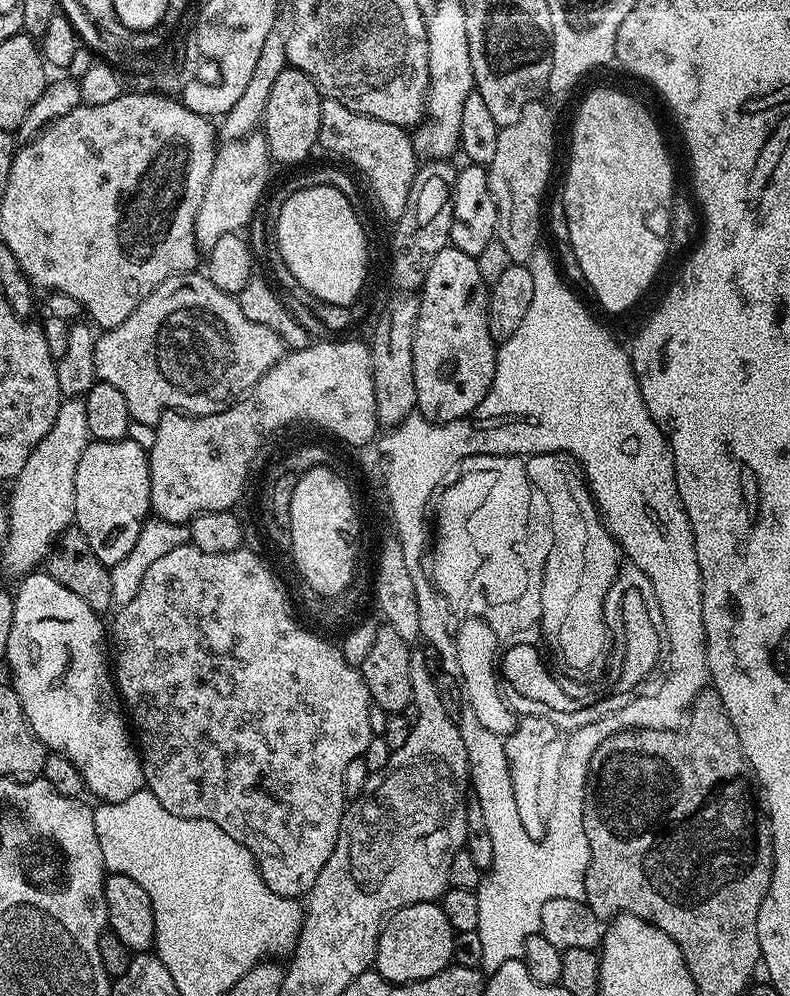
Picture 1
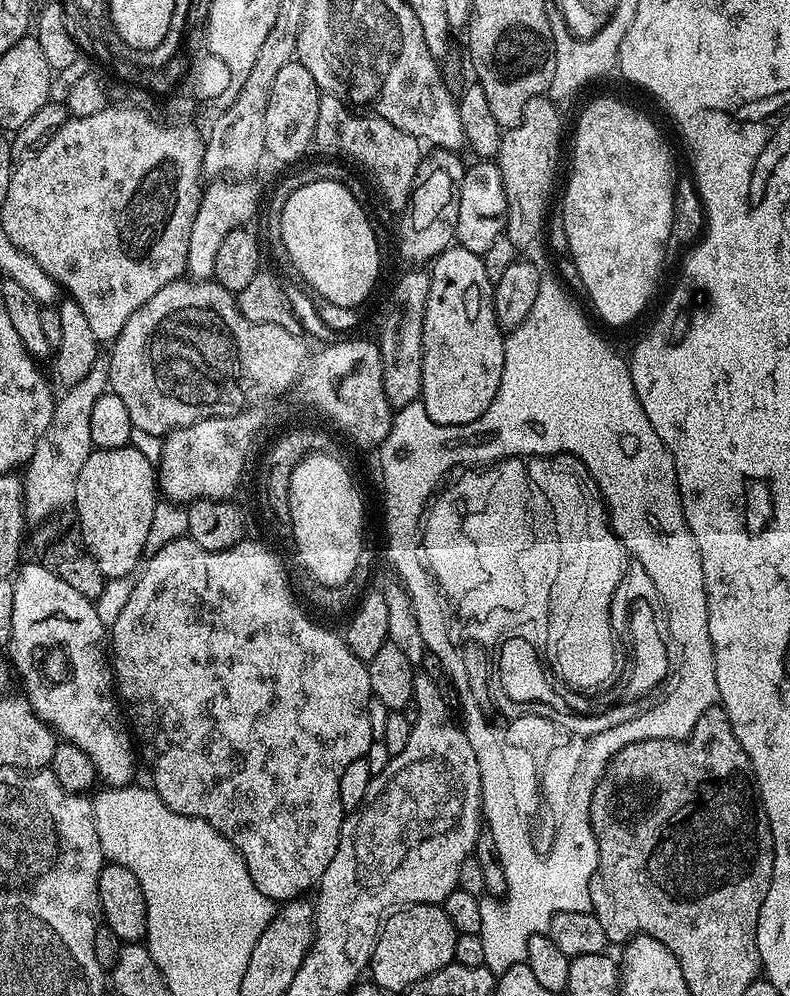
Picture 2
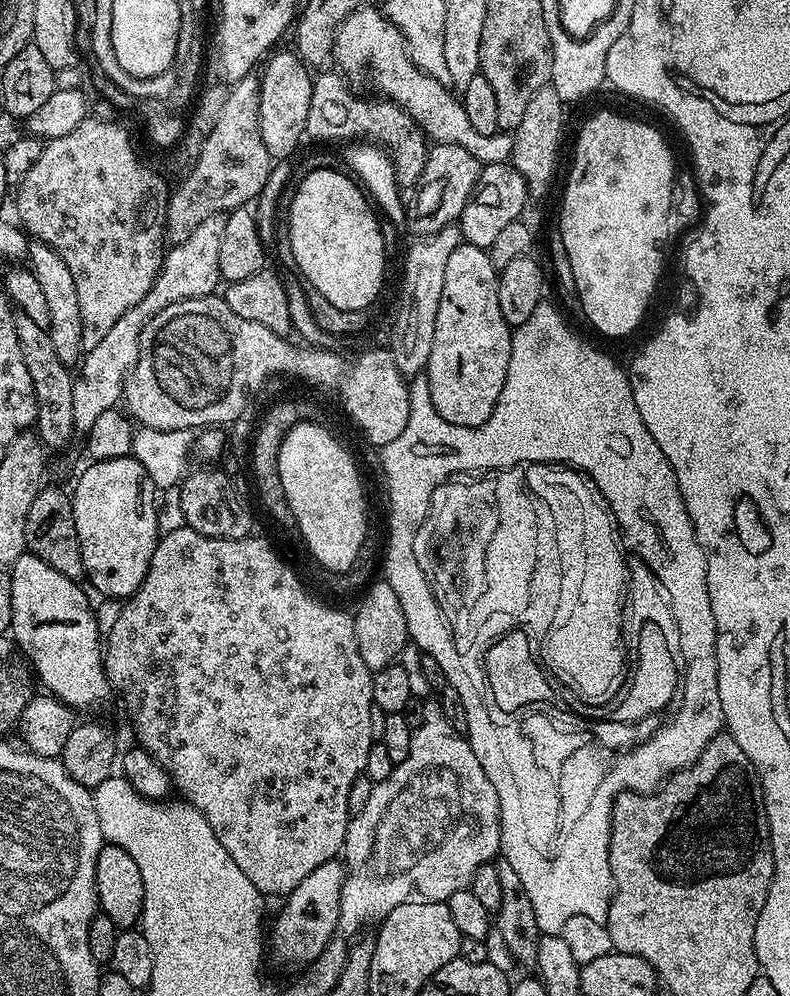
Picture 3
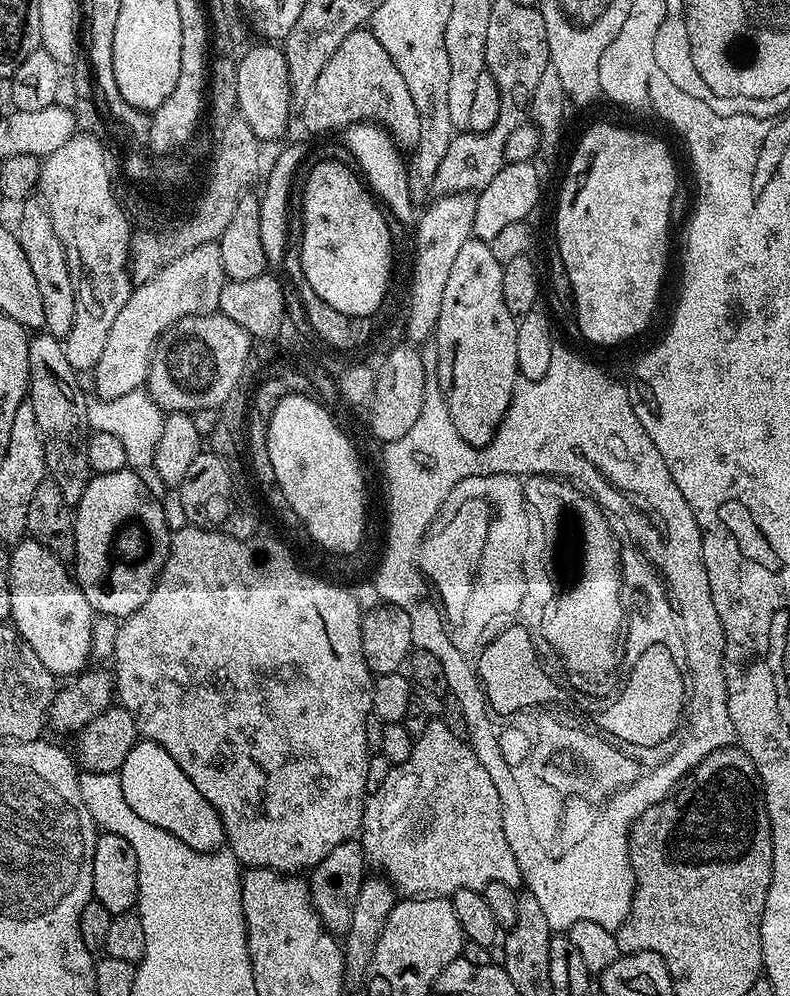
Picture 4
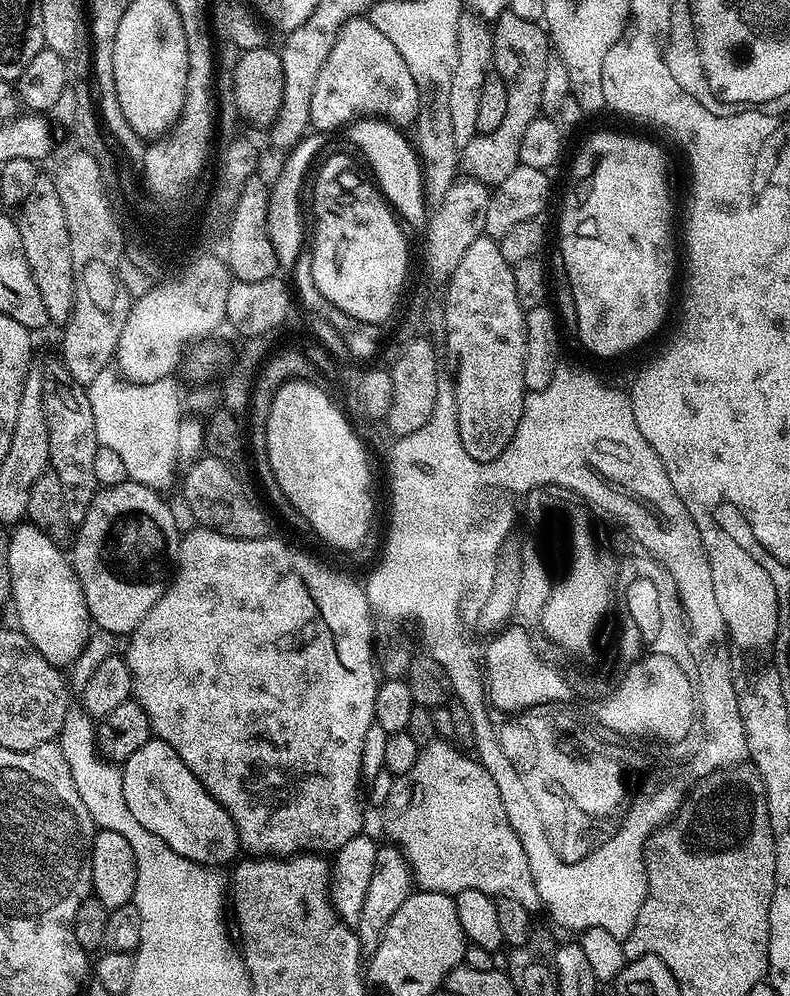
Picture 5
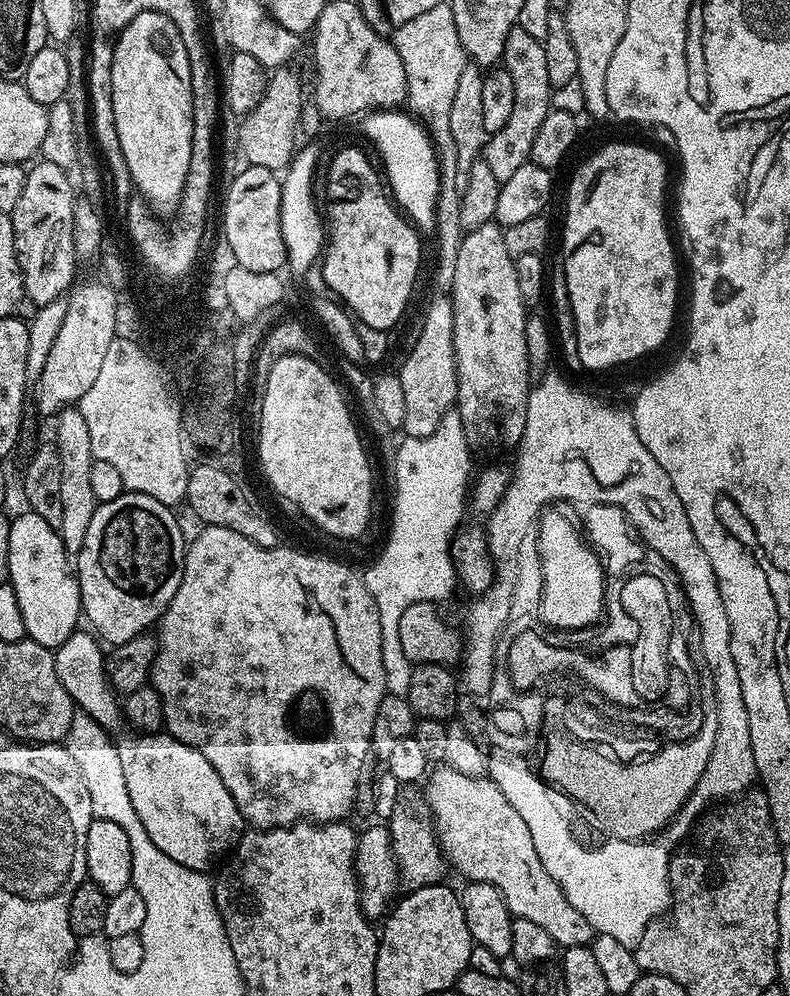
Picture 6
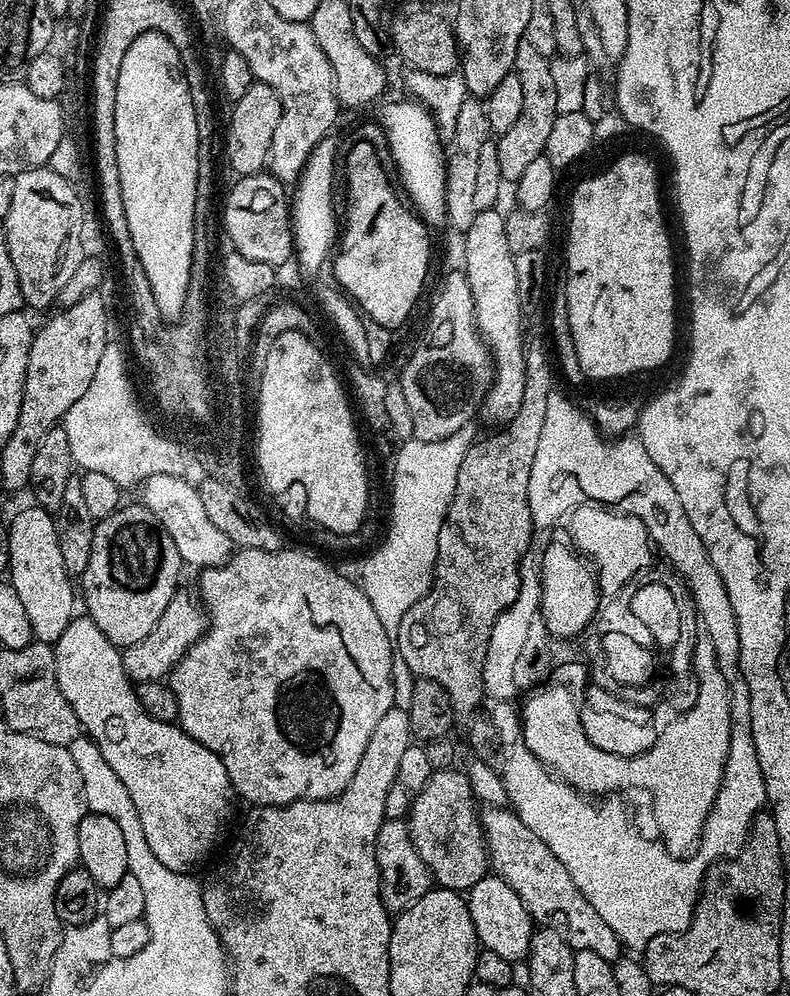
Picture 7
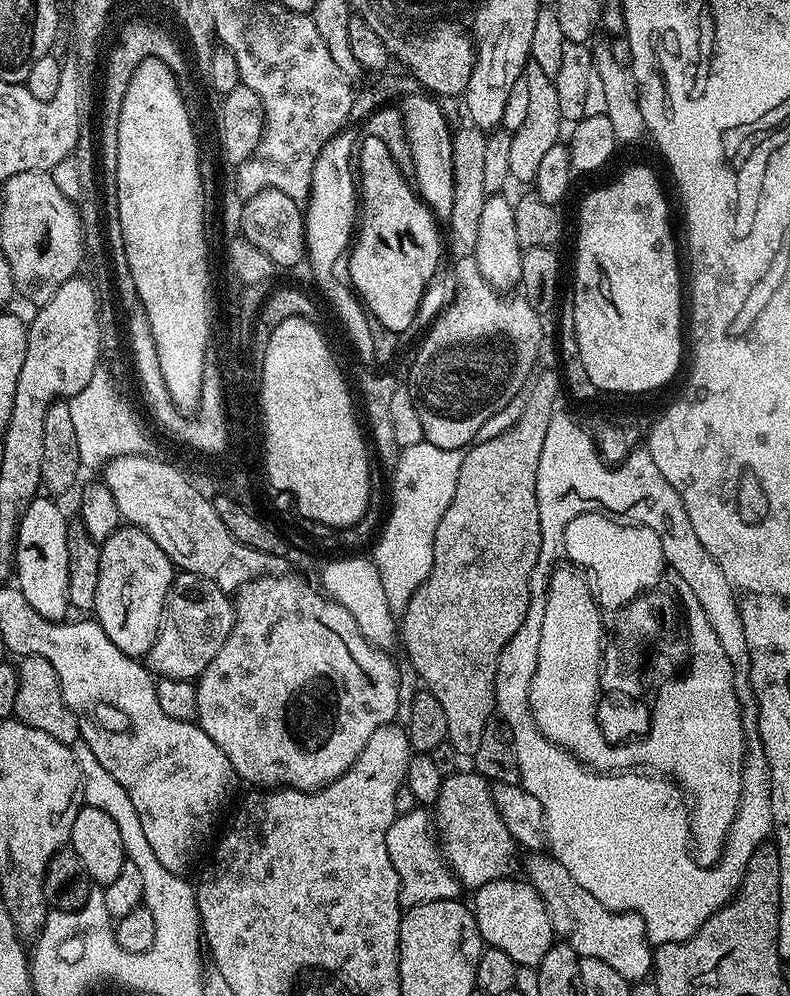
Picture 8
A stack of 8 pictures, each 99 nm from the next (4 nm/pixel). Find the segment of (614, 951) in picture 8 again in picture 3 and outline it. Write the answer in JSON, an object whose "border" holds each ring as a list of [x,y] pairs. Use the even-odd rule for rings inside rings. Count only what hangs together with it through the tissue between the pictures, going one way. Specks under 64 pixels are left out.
{"border":[[[425,703],[423,721],[422,726],[412,730],[410,754],[406,754],[406,759],[398,762],[393,767],[390,778],[373,784],[372,793],[369,801],[366,802],[366,806],[362,807],[360,812],[355,813],[349,819],[342,853],[342,863],[346,871],[344,874],[344,885],[342,886],[342,902],[340,903],[338,926],[336,927],[337,933],[341,937],[344,935],[348,936],[347,938],[352,938],[357,934],[363,933],[367,929],[364,928],[367,924],[373,923],[372,925],[375,925],[383,920],[385,916],[390,914],[390,910],[394,910],[394,906],[402,906],[410,902],[447,902],[450,894],[454,894],[458,890],[471,885],[474,878],[474,870],[478,870],[478,866],[493,863],[501,851],[500,814],[502,809],[498,802],[498,794],[494,790],[490,778],[486,778],[486,770],[482,770],[482,762],[478,762],[478,758],[474,754],[472,747],[468,745],[467,739],[461,733],[460,736],[456,733],[457,725],[449,720],[448,713],[444,711],[439,703]]]}

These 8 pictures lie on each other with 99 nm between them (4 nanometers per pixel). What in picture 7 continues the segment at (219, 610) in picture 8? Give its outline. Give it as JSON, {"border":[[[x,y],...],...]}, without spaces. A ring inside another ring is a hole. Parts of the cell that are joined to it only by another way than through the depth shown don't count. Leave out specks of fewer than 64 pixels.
{"border":[[[177,590],[170,598],[170,606],[166,606],[166,610],[162,610],[162,618],[158,618],[158,626],[154,626],[154,630],[150,630],[142,642],[134,642],[123,649],[124,669],[136,684],[164,680],[190,645],[204,635],[210,621],[197,597],[184,591]]]}

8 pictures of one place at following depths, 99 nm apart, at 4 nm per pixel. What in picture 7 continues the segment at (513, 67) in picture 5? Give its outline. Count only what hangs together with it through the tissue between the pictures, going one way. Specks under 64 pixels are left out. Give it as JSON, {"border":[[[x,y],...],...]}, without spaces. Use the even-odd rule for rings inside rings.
{"border":[[[526,39],[521,40],[518,54],[514,58],[514,74],[522,82],[522,114],[506,134],[496,140],[498,170],[502,170],[502,181],[514,182],[530,167],[534,158],[544,155],[546,138],[554,127],[558,115],[558,97],[551,74],[551,59],[542,54]]]}

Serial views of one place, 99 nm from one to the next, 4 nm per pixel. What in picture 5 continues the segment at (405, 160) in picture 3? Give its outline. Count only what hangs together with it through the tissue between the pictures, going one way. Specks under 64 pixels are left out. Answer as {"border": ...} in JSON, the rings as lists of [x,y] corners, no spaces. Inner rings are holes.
{"border":[[[354,16],[347,20],[338,30],[338,36],[330,54],[326,54],[326,62],[322,62],[322,70],[318,70],[318,78],[314,78],[314,95],[310,97],[310,118],[311,127],[317,133],[329,134],[335,128],[343,129],[365,117],[375,117],[395,126],[415,125],[416,116],[420,113],[420,99],[418,98],[418,86],[414,86],[414,77],[410,75],[410,70],[406,67],[406,61],[402,54],[364,16]]]}

